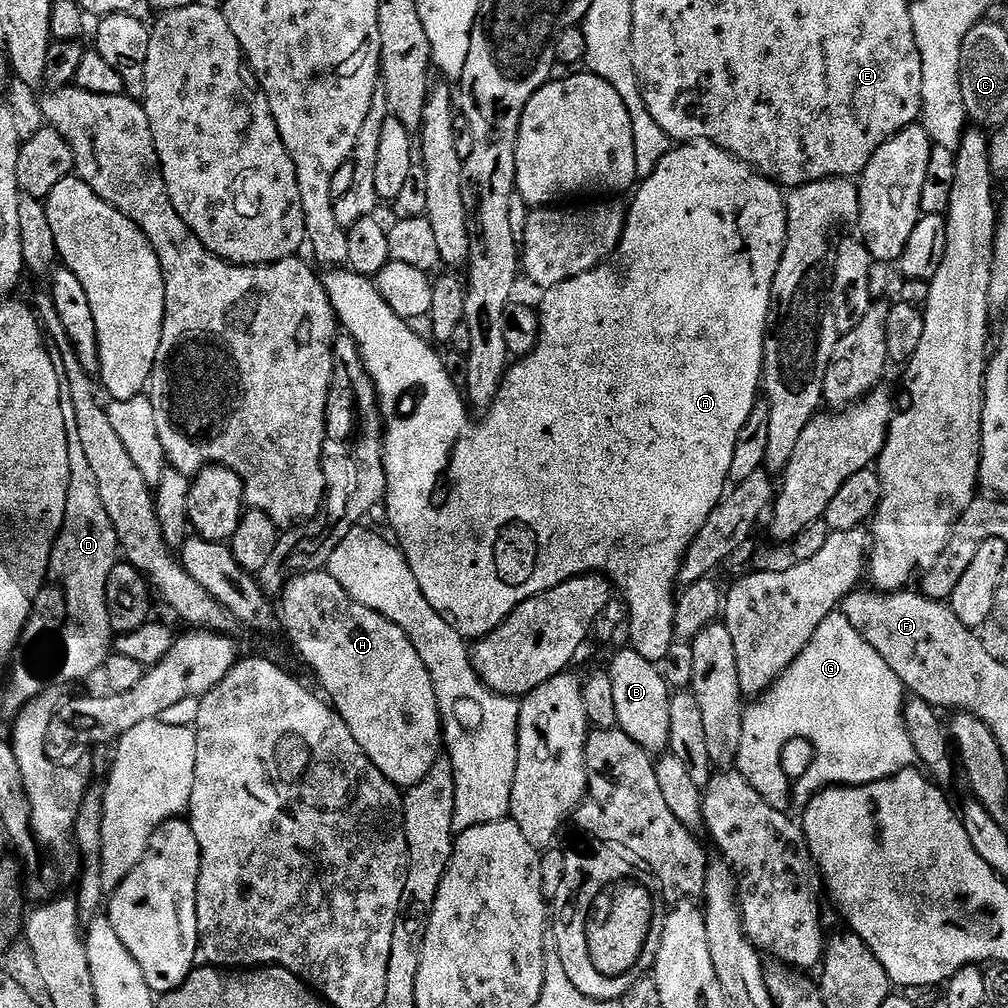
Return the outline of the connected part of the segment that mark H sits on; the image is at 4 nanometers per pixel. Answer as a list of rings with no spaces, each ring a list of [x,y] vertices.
[[[327,570],[306,571],[288,581],[282,593],[282,628],[292,639],[296,652],[316,671],[320,684],[324,687],[323,695],[333,708],[350,726],[354,742],[382,770],[389,782],[401,790],[407,790],[422,782],[426,774],[442,756],[442,717],[434,682],[418,658],[418,650],[410,638],[394,622],[382,618],[374,610],[354,602],[338,586],[338,582]]]

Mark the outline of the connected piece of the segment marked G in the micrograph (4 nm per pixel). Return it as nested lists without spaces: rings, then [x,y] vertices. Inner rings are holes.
[[[829,618],[826,622],[822,622],[822,626],[818,626],[818,630],[814,634],[814,638],[810,638],[806,650],[802,650],[800,657],[777,678],[775,684],[763,696],[745,707],[744,725],[742,726],[742,746],[738,752],[735,767],[746,778],[746,782],[750,782],[750,786],[754,786],[754,790],[758,790],[758,794],[762,794],[762,798],[766,798],[766,802],[770,802],[770,806],[774,806],[779,812],[788,812],[790,808],[788,806],[790,781],[783,770],[784,744],[790,742],[790,738],[806,738],[810,741],[816,750],[817,761],[821,765],[824,763],[826,771],[832,772],[831,783],[833,785],[855,786],[857,784],[873,784],[876,780],[885,780],[887,776],[897,776],[902,770],[911,768],[917,763],[915,746],[910,740],[910,734],[907,733],[907,724],[904,721],[905,703],[905,686],[898,678],[898,674],[894,674],[894,670],[890,670],[890,666],[886,666],[882,654],[878,654],[878,650],[874,650],[874,646],[870,646],[870,642],[866,642],[866,638],[862,638],[862,634],[858,634],[858,630],[854,630],[854,626],[850,626],[848,620]]]

